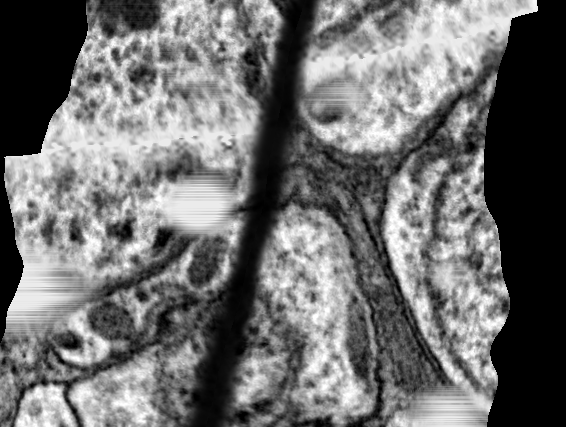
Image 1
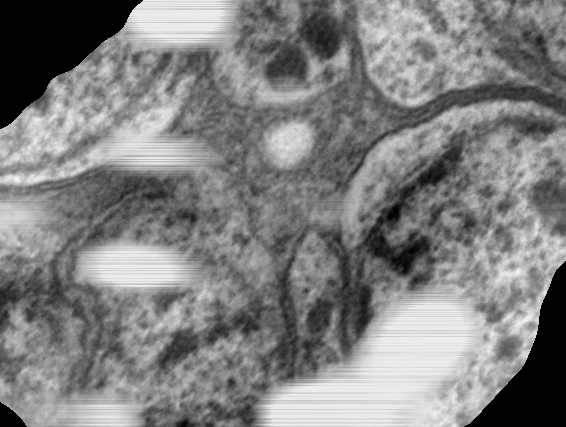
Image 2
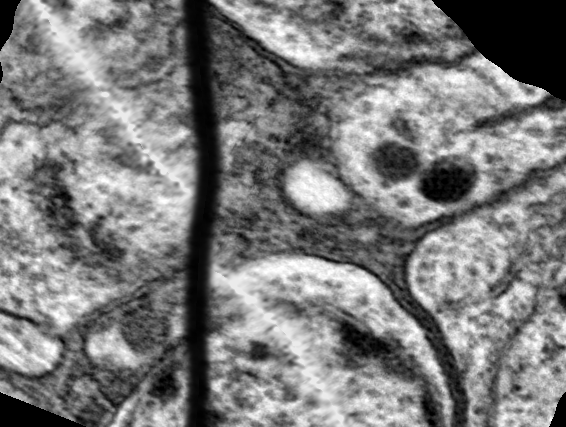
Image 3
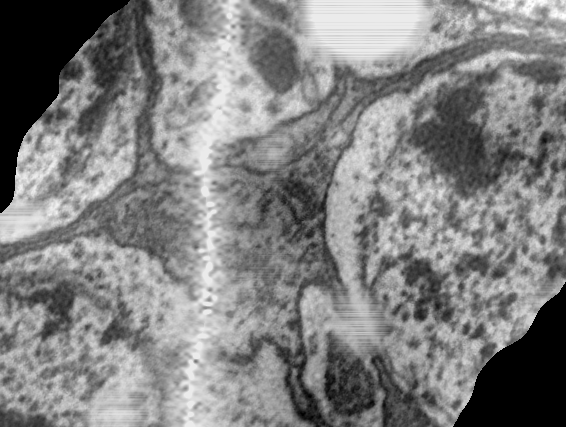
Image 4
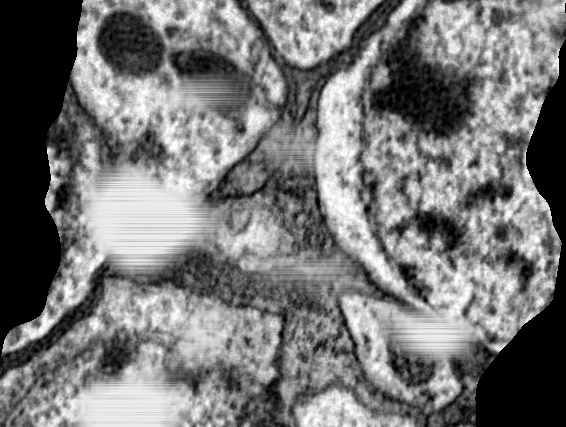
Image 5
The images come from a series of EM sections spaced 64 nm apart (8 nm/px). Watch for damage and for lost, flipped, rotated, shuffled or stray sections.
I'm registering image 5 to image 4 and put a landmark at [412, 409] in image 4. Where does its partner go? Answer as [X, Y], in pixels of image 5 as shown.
[481, 352]

